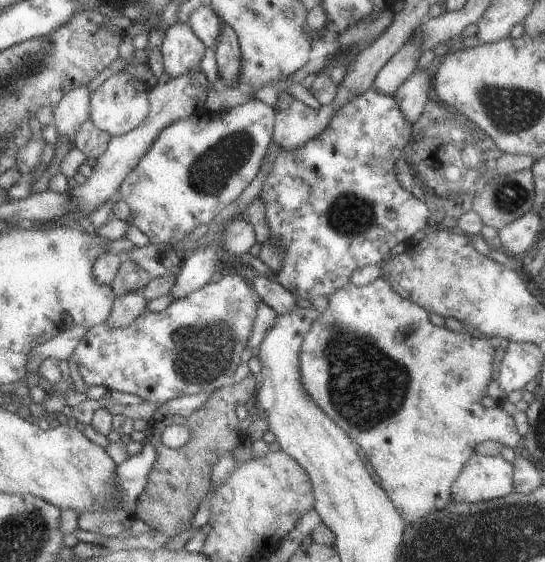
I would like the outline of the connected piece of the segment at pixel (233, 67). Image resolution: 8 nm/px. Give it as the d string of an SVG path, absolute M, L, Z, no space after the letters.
M220 20L220 34L214 46L218 76L222 78L224 86L236 86L236 78L240 74L240 48L236 32Z

